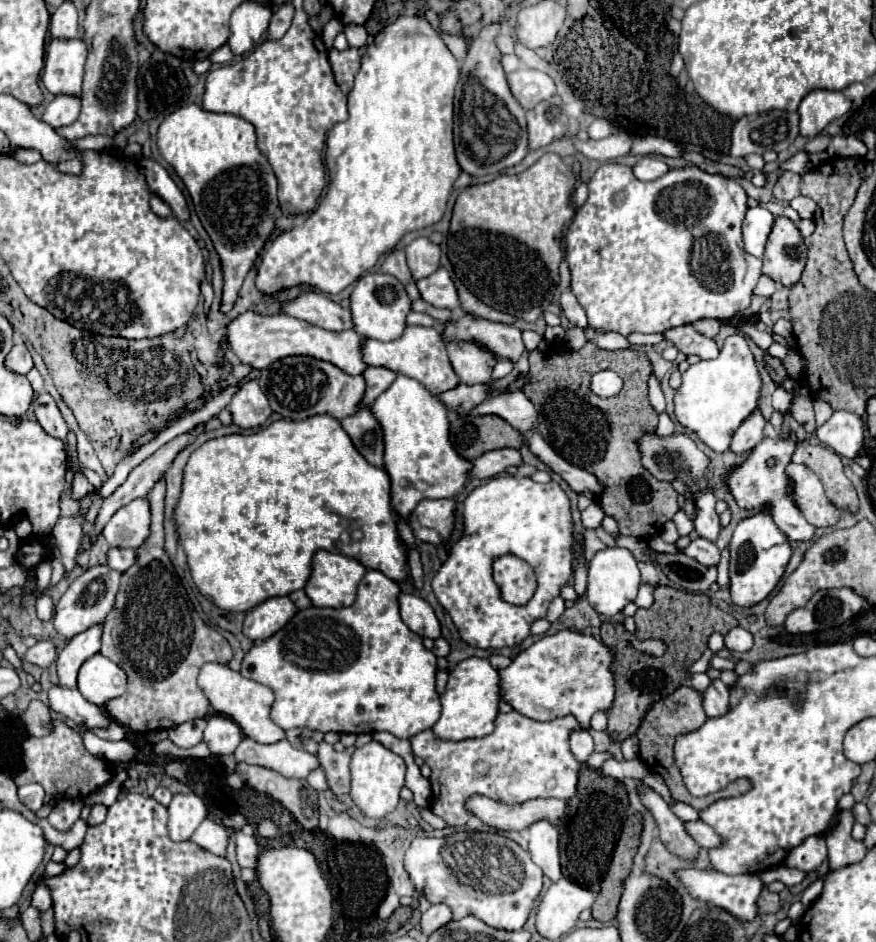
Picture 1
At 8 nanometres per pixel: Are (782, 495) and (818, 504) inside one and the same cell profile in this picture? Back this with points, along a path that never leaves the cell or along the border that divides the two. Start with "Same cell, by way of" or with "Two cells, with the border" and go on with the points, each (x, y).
Two cells, with the border (791, 462), (786, 468), (786, 474), (794, 485), (792, 494), (794, 502), (802, 511), (804, 518), (811, 525), (817, 527)

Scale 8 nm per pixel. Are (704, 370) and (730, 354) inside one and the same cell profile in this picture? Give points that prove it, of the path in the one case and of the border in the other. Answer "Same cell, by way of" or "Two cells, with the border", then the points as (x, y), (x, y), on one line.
Same cell, by way of (718, 366)

